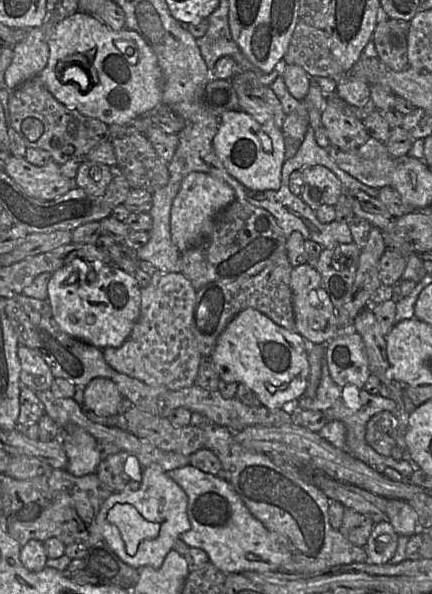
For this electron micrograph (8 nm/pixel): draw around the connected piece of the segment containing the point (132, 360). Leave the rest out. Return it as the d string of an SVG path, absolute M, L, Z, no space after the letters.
M157 271L147 287L141 288L140 314L124 343L116 348L101 349L105 361L116 371L133 377L145 384L180 390L195 384L202 354L193 334L193 309L196 289L181 272Z

